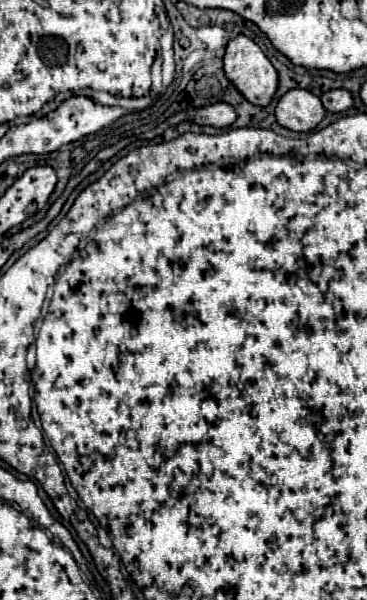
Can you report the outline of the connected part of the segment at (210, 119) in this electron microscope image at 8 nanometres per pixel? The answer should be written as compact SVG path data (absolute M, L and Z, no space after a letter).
M212 103L206 107L196 109L194 121L198 125L212 125L212 127L228 127L236 121L236 111L228 103Z

